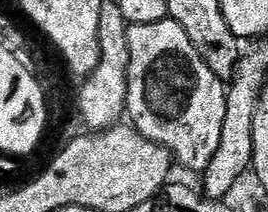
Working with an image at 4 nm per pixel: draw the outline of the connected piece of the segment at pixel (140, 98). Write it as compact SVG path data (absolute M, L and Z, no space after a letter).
M165 18L156 24L140 24L131 26L128 32L128 96L126 97L126 114L133 129L139 134L160 144L169 150L173 161L190 170L205 172L208 164L220 148L221 136L224 132L224 112L226 111L227 83L218 78L204 64L200 52L188 40L188 32L180 28L172 19Z

